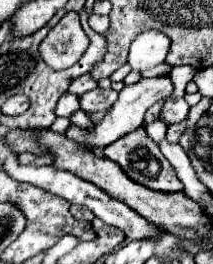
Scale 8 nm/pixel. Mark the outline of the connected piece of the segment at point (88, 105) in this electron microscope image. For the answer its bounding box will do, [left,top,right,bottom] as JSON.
[79,88,117,112]

